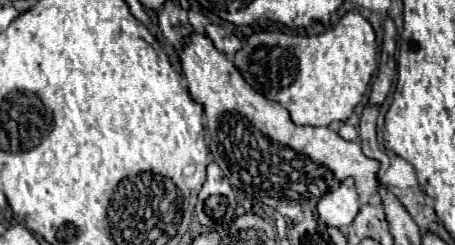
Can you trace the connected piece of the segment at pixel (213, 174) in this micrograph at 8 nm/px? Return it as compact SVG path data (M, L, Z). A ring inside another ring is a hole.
M211 162L207 166L207 182L203 184L201 192L199 192L199 208L203 206L203 202L211 196L211 194L223 194L223 196L231 196L231 186L229 186L229 180L223 176L221 168Z

